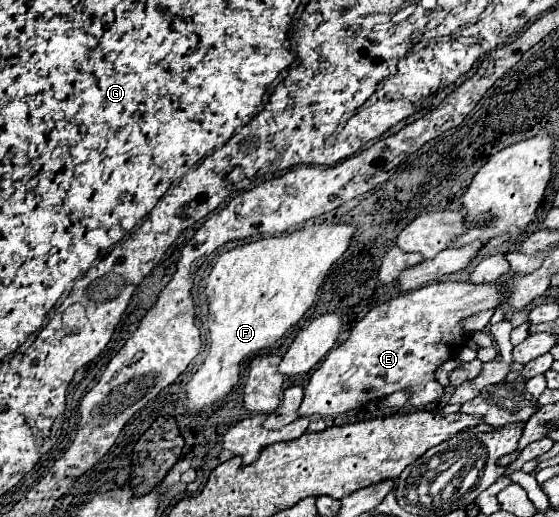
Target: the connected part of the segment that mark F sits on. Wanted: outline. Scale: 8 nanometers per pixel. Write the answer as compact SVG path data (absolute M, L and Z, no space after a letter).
M333 222L333 224L313 224L303 226L295 232L281 234L281 236L269 236L261 238L257 242L247 242L243 246L237 246L217 258L217 264L207 278L205 294L209 298L209 354L203 362L203 366L195 372L191 382L187 384L187 402L193 412L213 404L215 400L221 400L229 394L229 390L239 382L241 362L257 354L263 348L269 348L275 344L293 324L297 324L303 314L311 308L315 302L317 290L323 284L329 268L349 250L355 226L345 222Z

